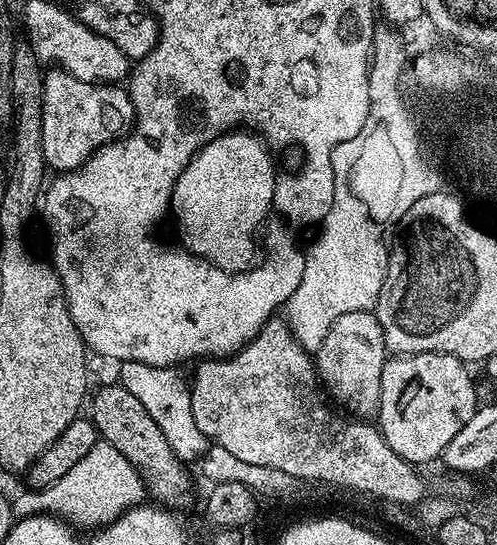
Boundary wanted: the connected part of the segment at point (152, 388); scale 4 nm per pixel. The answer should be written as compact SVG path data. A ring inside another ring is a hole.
M124 362L119 364L117 370L118 381L145 406L146 413L157 422L176 455L186 463L197 462L208 451L210 444L205 435L196 433L193 424L186 423L192 416L192 394L189 384L180 380L178 371L146 366L144 362ZM180 420L185 421L186 425L180 425Z

